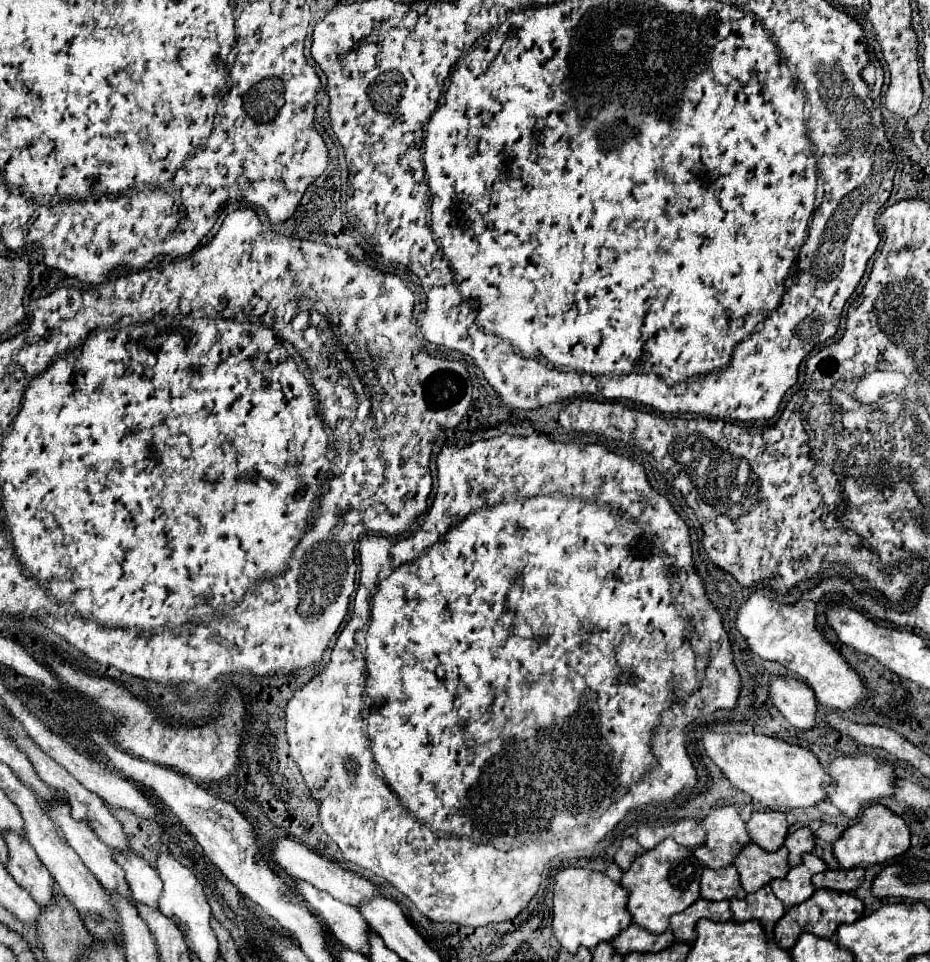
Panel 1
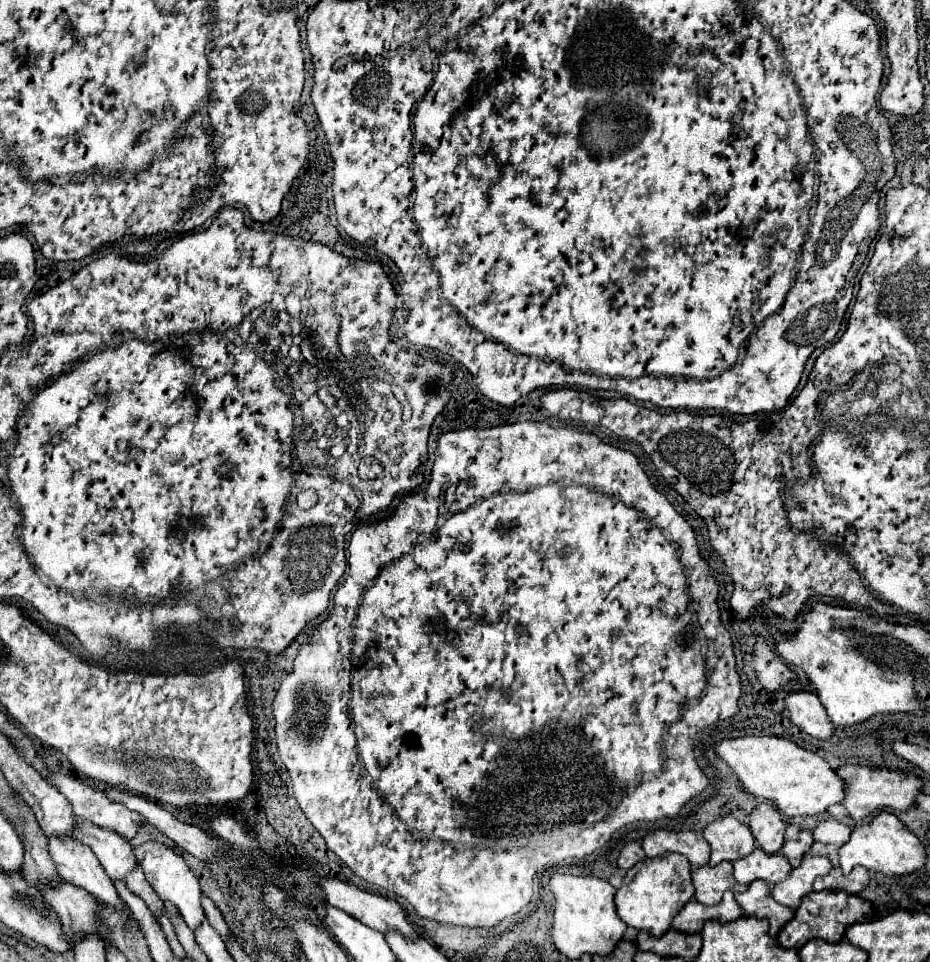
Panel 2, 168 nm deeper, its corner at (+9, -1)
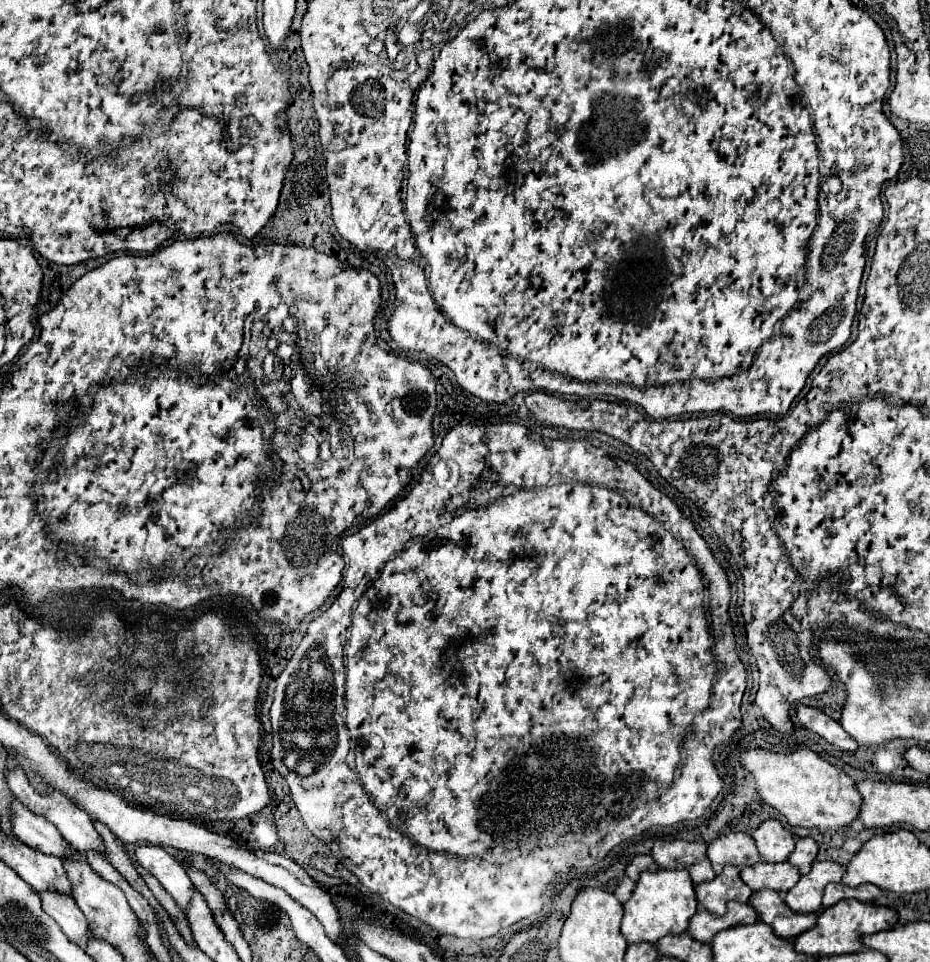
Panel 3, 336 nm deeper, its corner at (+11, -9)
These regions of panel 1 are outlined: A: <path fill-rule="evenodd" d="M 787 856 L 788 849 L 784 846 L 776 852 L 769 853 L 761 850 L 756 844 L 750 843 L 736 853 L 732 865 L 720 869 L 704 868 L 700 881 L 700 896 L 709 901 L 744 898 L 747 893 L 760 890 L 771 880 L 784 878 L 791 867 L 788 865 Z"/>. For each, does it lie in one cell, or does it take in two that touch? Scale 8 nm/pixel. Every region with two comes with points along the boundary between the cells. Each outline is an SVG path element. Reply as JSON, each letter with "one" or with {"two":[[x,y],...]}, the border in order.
{"A":{"two":[[732,864],[737,871],[739,883],[746,893]]}}

